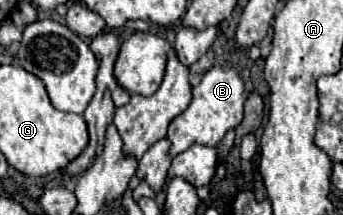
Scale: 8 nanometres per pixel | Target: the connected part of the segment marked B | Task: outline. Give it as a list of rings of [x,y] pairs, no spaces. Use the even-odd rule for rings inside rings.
[[[212,67],[204,73],[202,81],[192,89],[192,103],[190,107],[178,115],[170,127],[168,127],[168,139],[172,141],[170,155],[178,155],[184,149],[200,143],[214,147],[230,129],[236,129],[242,123],[244,115],[244,81],[240,79],[238,71],[234,67]]]

